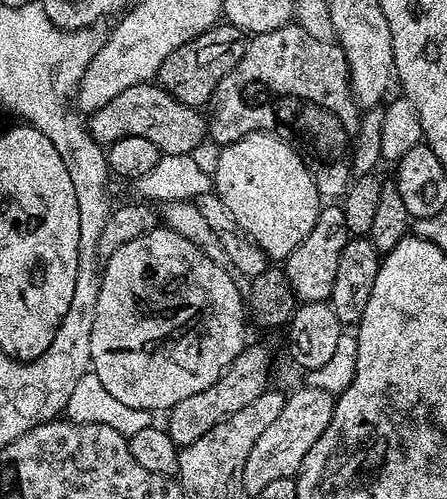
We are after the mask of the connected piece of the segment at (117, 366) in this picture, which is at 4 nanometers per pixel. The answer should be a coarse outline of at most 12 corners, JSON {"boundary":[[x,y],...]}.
{"boundary":[[157,227],[103,262],[91,372],[126,407],[206,391],[237,278]]}

